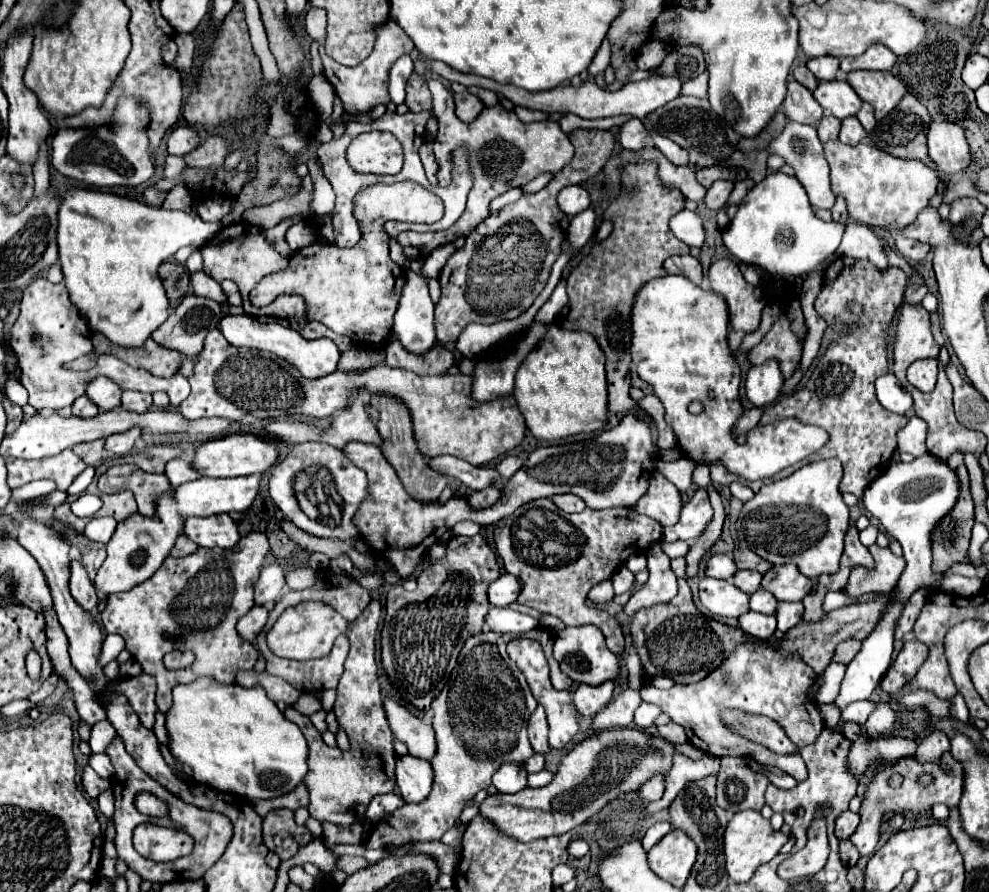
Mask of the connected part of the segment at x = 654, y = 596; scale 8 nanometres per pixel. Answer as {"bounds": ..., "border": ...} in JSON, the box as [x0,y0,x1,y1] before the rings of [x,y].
{"bounds":[624,543,676,619],"border":[[[656,543],[648,551],[648,571],[650,577],[642,591],[634,593],[630,601],[624,605],[624,613],[632,619],[636,611],[658,605],[658,603],[668,603],[676,595],[676,575],[670,569],[670,559],[662,553],[660,543]]]}

